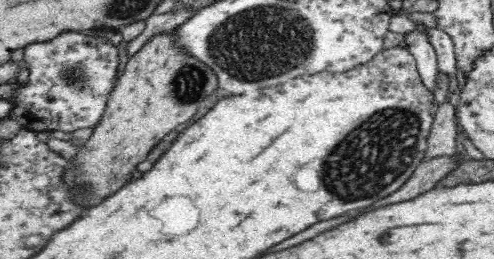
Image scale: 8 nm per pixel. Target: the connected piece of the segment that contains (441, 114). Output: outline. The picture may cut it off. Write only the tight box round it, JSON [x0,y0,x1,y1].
[425,99,457,159]

